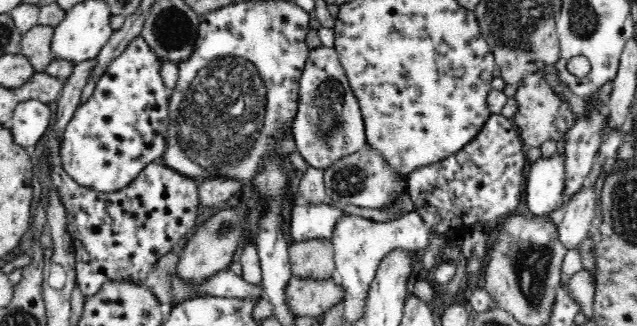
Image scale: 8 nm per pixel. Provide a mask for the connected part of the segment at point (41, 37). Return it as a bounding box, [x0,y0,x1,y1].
[20,24,54,72]

